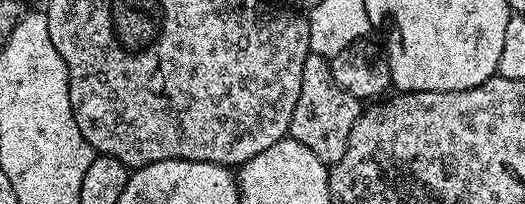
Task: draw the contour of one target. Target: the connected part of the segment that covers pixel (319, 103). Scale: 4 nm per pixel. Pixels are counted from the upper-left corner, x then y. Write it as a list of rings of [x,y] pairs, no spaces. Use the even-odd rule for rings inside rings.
[[[309,54],[302,68],[302,92],[298,92],[298,105],[294,107],[294,116],[290,120],[290,137],[298,140],[298,144],[306,144],[306,148],[310,148],[310,152],[330,168],[346,156],[350,132],[361,113],[361,99],[350,96],[350,92],[343,90],[338,80],[334,80],[331,61]]]

